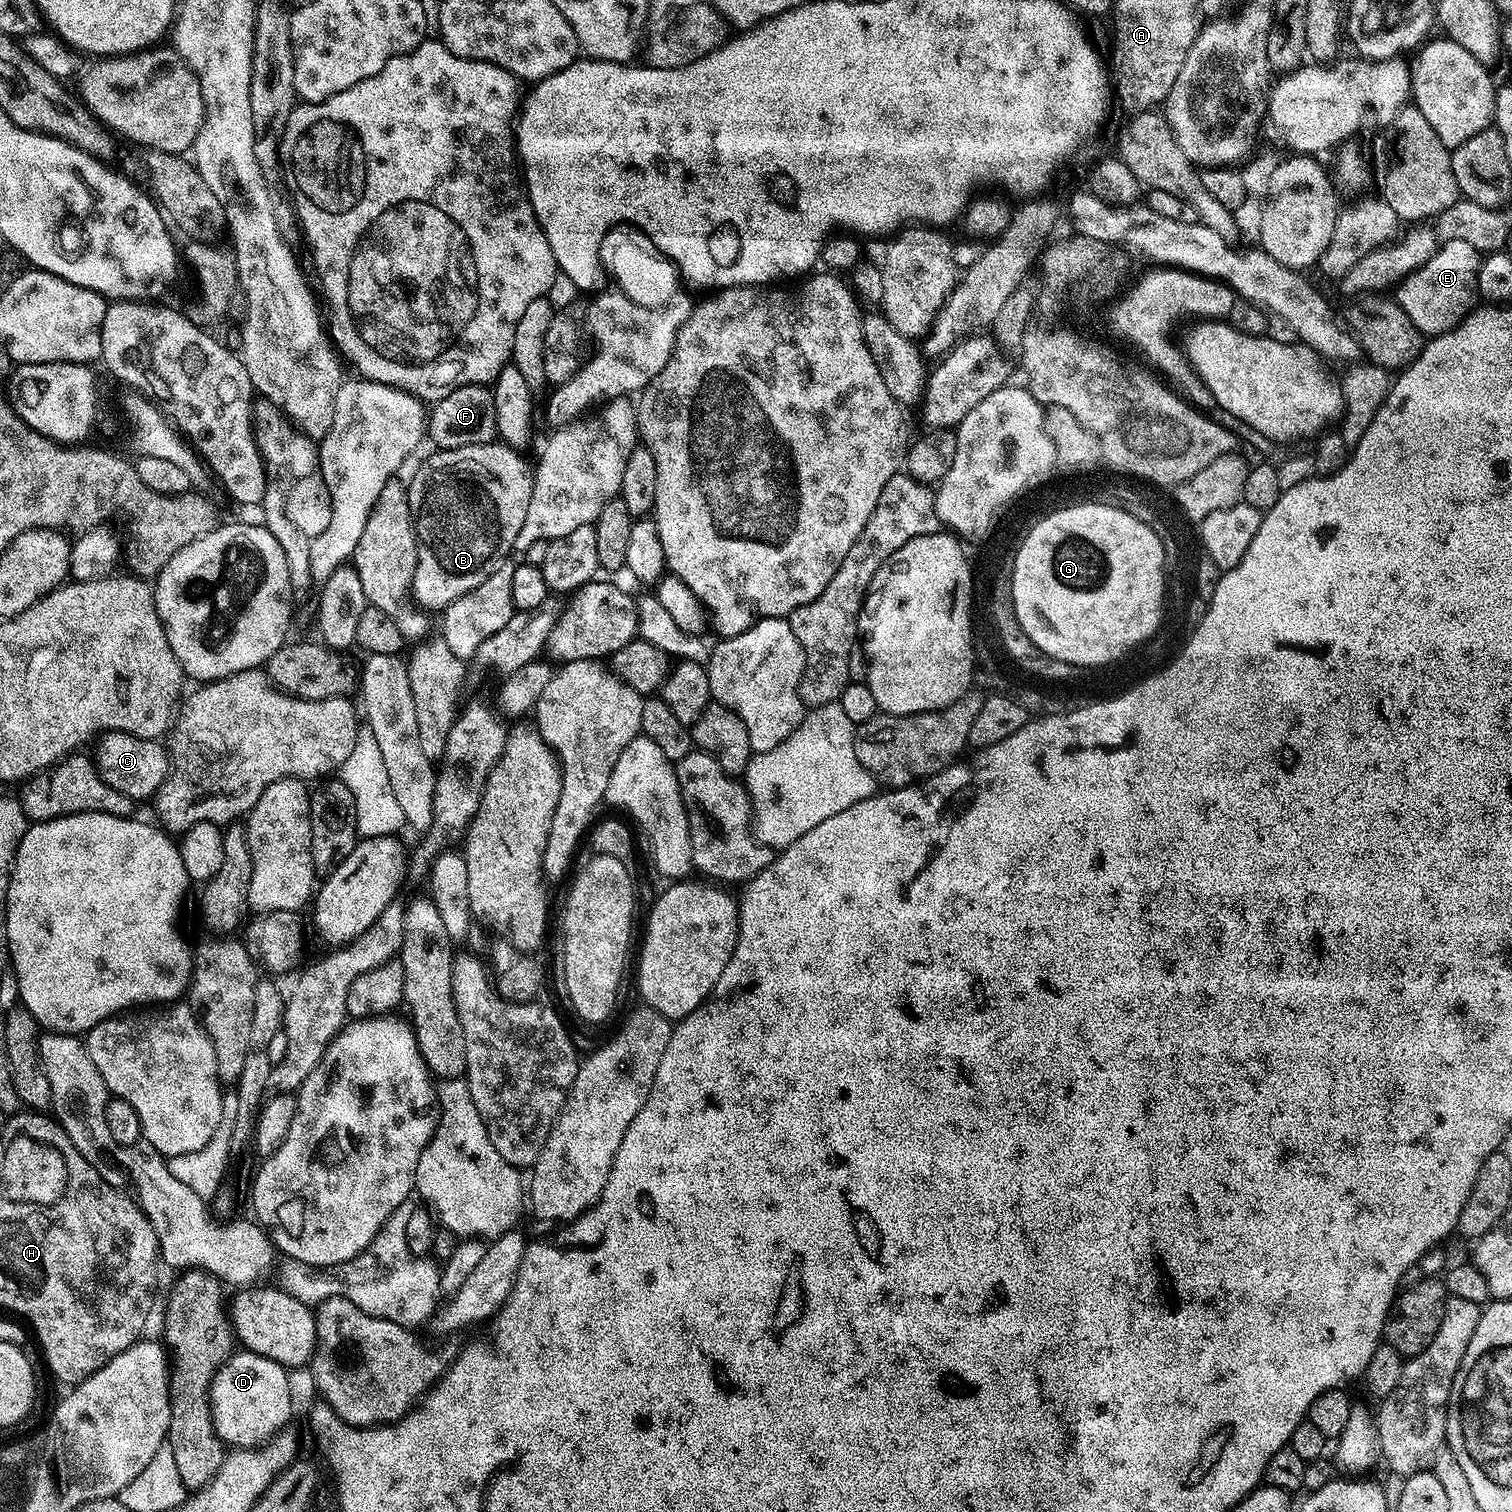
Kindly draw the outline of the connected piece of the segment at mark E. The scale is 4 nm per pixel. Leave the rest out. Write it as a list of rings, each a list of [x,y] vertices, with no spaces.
[[[1445,240],[1437,247],[1434,255],[1420,268],[1413,268],[1408,276],[1399,284],[1394,292],[1397,304],[1406,310],[1410,322],[1418,326],[1418,330],[1425,337],[1441,336],[1444,332],[1450,332],[1458,327],[1469,316],[1473,308],[1478,304],[1476,291],[1476,274],[1478,260],[1470,254],[1469,246],[1461,240]]]

